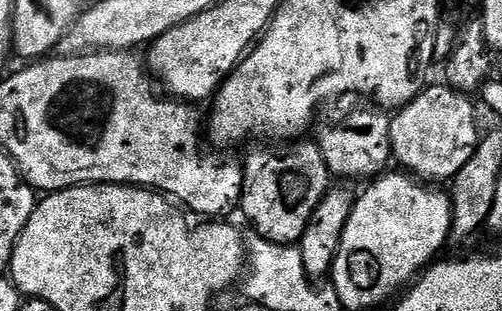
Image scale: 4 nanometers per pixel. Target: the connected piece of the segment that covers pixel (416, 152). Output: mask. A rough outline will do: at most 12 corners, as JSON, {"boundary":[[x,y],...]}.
{"boundary":[[446,84],[393,116],[393,159],[450,182],[480,144],[476,110]]}

